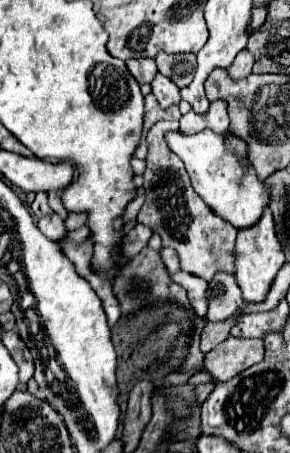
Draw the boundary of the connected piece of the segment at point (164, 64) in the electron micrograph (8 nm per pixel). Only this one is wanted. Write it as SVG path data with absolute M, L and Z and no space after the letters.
M159 53L155 57L159 73L169 77L177 87L187 87L195 75L195 55L193 53Z

